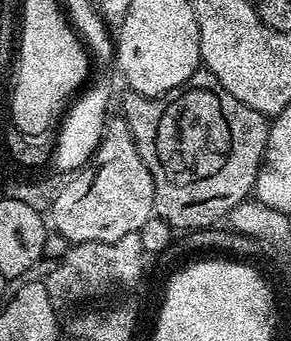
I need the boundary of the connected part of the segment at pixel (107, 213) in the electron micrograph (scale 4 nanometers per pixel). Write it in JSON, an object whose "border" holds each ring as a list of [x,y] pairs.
{"border":[[[112,117],[107,120],[106,126],[104,128],[104,136],[100,139],[100,144],[96,146],[96,151],[92,154],[92,158],[80,168],[79,171],[75,172],[68,179],[68,184],[66,189],[62,189],[62,193],[58,193],[58,197],[54,197],[50,208],[50,214],[52,214],[52,219],[50,215],[50,223],[54,228],[54,231],[61,235],[67,240],[69,244],[82,243],[82,242],[106,242],[115,243],[120,237],[126,235],[126,233],[134,233],[139,231],[142,225],[146,225],[148,219],[153,218],[154,208],[152,205],[152,198],[154,197],[154,185],[152,184],[152,178],[150,173],[146,169],[146,165],[142,161],[142,157],[138,157],[138,145],[134,145],[134,137],[130,133],[130,129],[126,125],[126,121],[122,117]]]}

